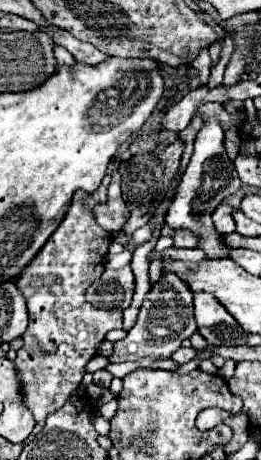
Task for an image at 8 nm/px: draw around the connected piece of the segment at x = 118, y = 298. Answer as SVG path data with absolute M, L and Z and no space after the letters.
M123 267L123 269L105 269L103 275L89 287L87 291L87 299L91 305L95 305L97 309L127 309L131 305L131 299L133 299L133 291L135 291L135 279L133 279L133 271L131 267Z

